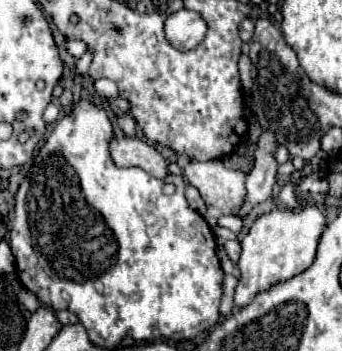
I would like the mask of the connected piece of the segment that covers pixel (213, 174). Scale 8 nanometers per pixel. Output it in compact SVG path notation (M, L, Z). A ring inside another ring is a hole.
M210 160L210 162L190 162L184 168L186 180L200 192L202 200L206 202L206 218L220 218L224 214L238 214L240 206L244 204L244 194L246 194L245 177L242 170L230 170L226 168L220 160Z

